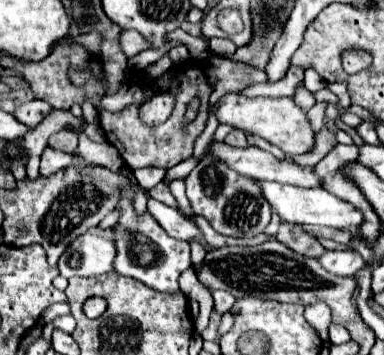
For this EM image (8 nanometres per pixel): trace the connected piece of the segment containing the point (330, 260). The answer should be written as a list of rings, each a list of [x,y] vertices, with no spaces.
[[[325,252],[319,258],[319,264],[337,276],[353,276],[357,270],[361,270],[365,266],[363,258],[359,252]]]

